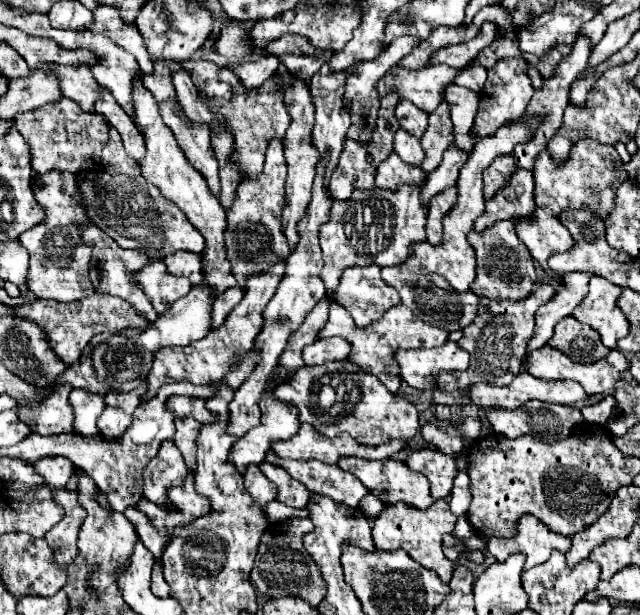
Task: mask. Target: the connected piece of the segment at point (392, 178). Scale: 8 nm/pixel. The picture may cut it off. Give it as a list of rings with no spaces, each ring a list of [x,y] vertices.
[[[394,152],[388,156],[388,160],[384,160],[378,166],[378,172],[376,172],[376,186],[384,190],[396,190],[402,184],[424,186],[424,180],[426,180],[426,174],[418,166],[404,164]]]

